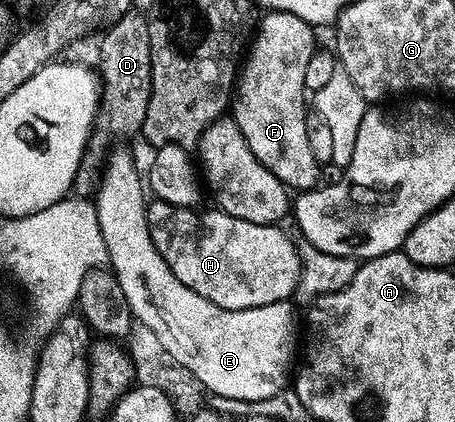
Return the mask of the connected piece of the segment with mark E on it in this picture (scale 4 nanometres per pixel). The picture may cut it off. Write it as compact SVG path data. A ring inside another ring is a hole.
M113 151L108 157L94 203L98 222L102 226L102 238L108 247L108 264L121 283L135 319L150 326L171 357L190 370L202 388L211 395L213 392L224 400L237 400L240 404L260 404L263 400L274 399L287 384L289 387L294 372L292 355L296 352L296 312L291 308L293 305L285 302L250 310L222 310L222 306L214 306L214 302L202 298L202 294L194 294L190 286L182 286L150 238L148 204L144 200L144 192L146 194L145 181L140 181L140 172L131 154Z

